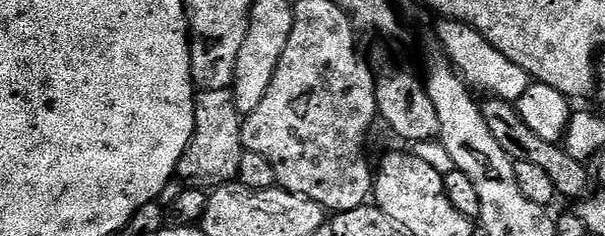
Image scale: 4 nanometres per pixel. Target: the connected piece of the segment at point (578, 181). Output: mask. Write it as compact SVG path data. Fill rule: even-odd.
M495 97L489 98L487 101L489 103L485 102L482 107L486 125L490 128L494 141L498 141L498 145L502 145L502 149L513 161L530 161L533 165L546 169L546 177L550 177L550 181L555 185L557 196L565 195L566 198L572 199L571 201L579 201L589 194L586 169L588 167L583 162L570 157L560 143L542 141L542 137L535 135L533 130L526 125L526 121L522 121L515 102Z

